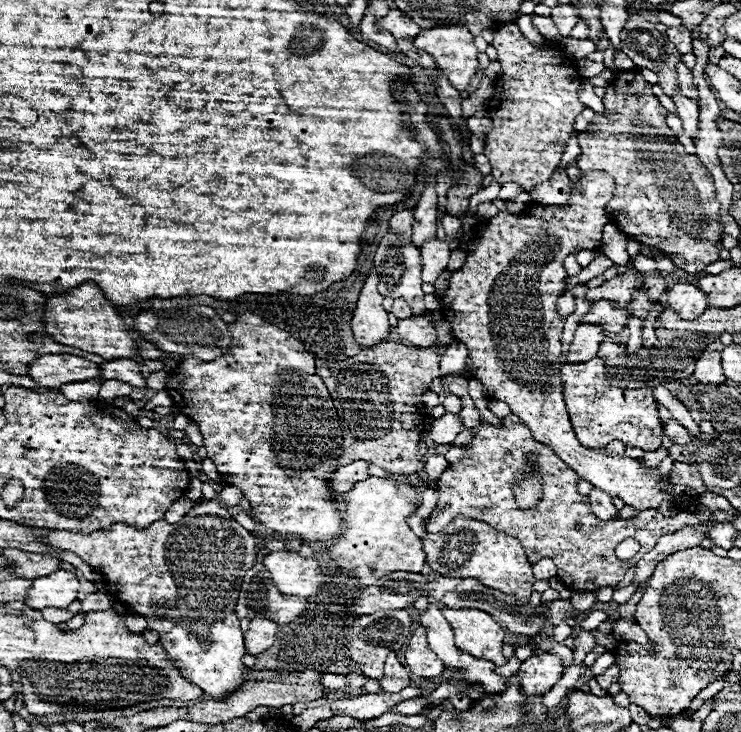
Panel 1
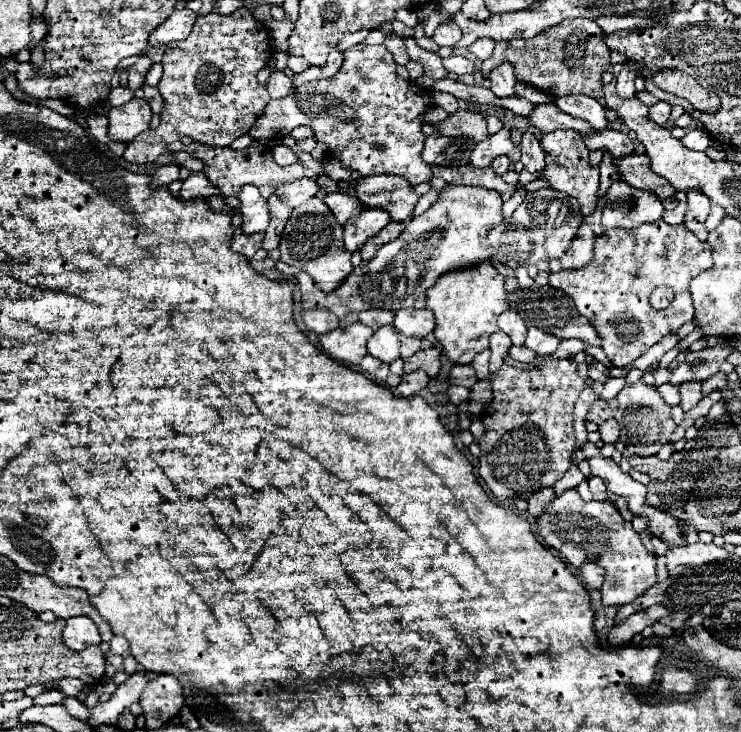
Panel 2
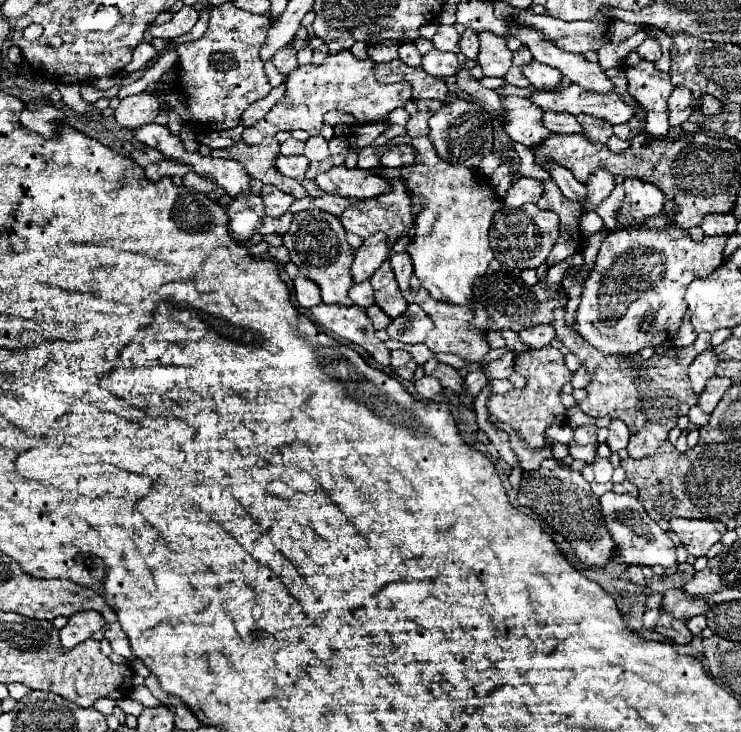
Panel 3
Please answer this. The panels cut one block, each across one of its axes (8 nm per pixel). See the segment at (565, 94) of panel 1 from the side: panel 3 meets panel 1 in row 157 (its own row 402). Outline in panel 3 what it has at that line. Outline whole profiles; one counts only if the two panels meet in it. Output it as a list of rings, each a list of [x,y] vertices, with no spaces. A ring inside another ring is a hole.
[[[544,346],[534,352],[514,352],[514,372],[526,378],[524,388],[514,388],[506,394],[492,394],[488,398],[488,412],[496,416],[500,422],[506,422],[514,428],[520,440],[530,448],[542,448],[546,444],[554,444],[546,440],[546,430],[556,424],[566,422],[566,408],[560,400],[562,386],[570,382],[572,372],[564,364],[564,356],[560,350],[552,346]]]

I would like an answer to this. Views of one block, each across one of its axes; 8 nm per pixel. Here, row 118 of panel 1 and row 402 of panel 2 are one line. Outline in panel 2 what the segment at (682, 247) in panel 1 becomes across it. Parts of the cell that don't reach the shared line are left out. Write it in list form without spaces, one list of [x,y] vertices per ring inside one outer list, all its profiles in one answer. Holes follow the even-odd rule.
[[[642,380],[632,386],[624,386],[614,400],[596,400],[590,406],[588,416],[586,416],[586,420],[594,422],[594,424],[602,424],[610,418],[620,422],[620,428],[622,428],[620,438],[634,438],[634,440],[628,440],[626,446],[628,444],[634,446],[634,450],[638,450],[636,454],[642,454],[642,456],[658,454],[660,446],[670,442],[670,436],[676,428],[676,424],[670,416],[670,406],[660,398],[660,392],[656,390],[656,386],[648,386]],[[640,438],[644,438],[644,440],[640,440]]]

